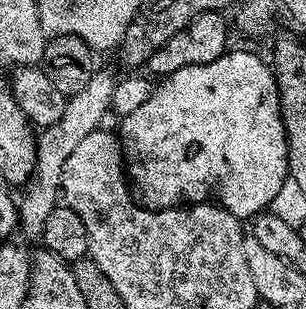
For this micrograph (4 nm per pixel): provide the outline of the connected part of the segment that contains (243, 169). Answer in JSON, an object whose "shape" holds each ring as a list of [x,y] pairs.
{"shape":[[[228,51],[221,54],[218,59],[207,65],[187,65],[187,69],[179,69],[175,73],[164,76],[154,86],[151,97],[135,109],[135,113],[124,116],[120,120],[119,138],[121,140],[121,153],[125,156],[125,170],[131,191],[144,206],[150,209],[164,209],[167,207],[180,207],[194,203],[208,203],[211,196],[220,206],[226,207],[236,219],[242,221],[252,220],[254,215],[260,215],[268,208],[275,193],[283,189],[283,181],[289,178],[289,146],[285,140],[285,130],[281,120],[281,102],[277,92],[277,79],[273,76],[272,66],[265,63],[257,55],[249,51]]]}

